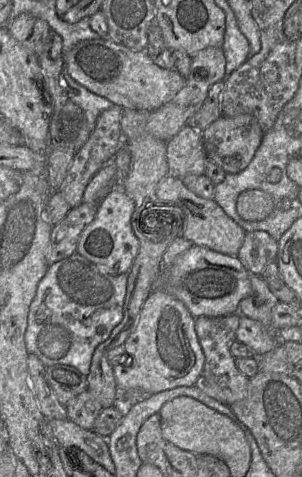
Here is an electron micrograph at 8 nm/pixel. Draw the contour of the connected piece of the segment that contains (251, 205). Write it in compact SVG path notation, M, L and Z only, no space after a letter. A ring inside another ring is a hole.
M260 189L241 192L237 198L236 210L246 221L260 221L270 216L277 208L271 195Z

